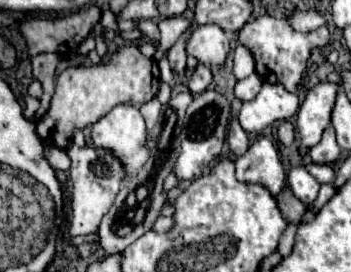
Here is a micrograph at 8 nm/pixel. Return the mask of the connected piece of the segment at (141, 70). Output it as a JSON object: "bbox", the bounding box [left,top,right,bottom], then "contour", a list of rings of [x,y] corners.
{"bbox":[38,45,160,149],"contour":[[[120,45],[106,63],[78,65],[64,69],[56,79],[56,93],[48,113],[38,121],[38,133],[46,145],[66,149],[74,129],[84,129],[106,115],[114,105],[142,105],[156,97],[160,87],[160,71],[154,59],[146,59],[138,45]]]}

